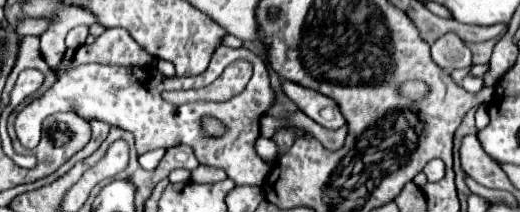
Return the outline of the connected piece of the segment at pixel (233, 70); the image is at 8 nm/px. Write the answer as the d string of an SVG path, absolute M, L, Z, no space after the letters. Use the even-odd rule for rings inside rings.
M238 60L235 64L227 66L225 72L209 86L199 90L185 90L185 92L165 92L163 98L169 102L185 104L195 100L211 100L211 102L225 102L233 96L237 96L249 82L253 72L251 63L246 60Z

